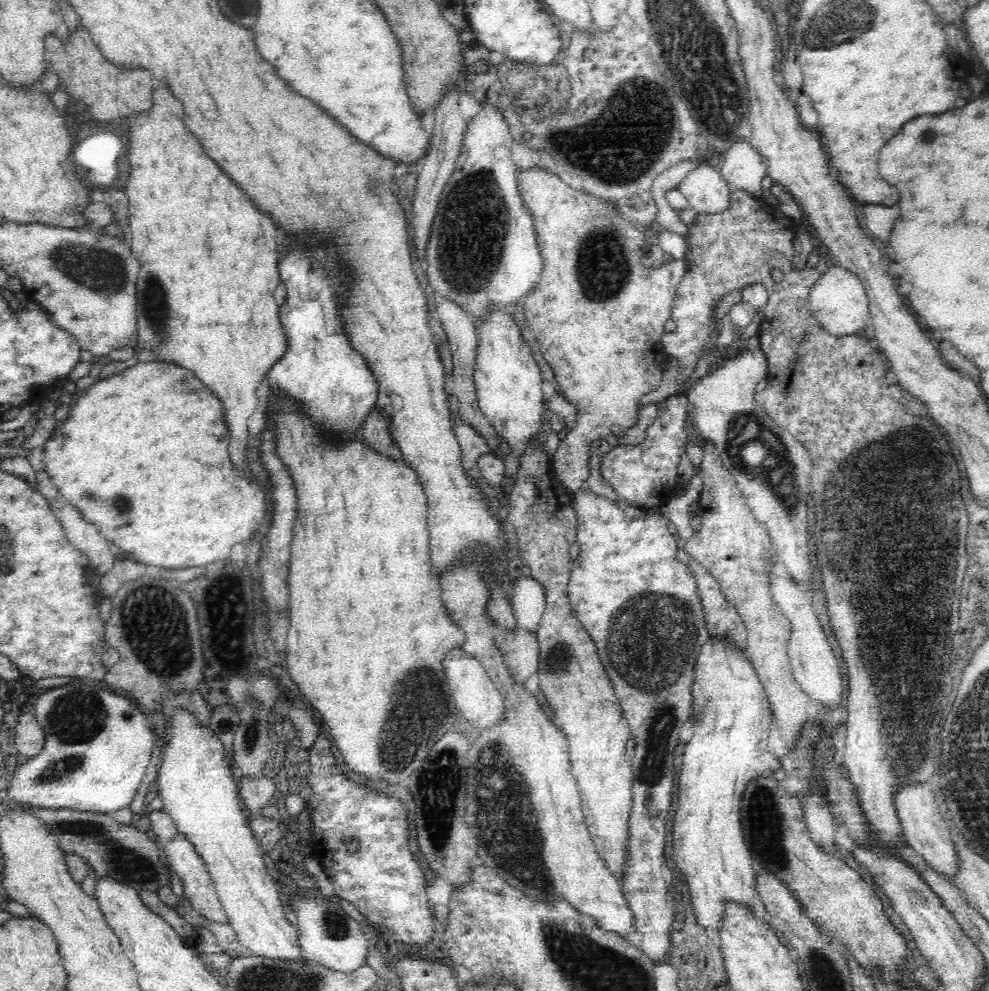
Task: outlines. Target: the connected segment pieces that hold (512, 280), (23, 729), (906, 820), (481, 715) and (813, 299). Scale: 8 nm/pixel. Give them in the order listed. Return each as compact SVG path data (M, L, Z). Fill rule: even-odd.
M492 103L482 104L482 110L467 124L463 149L456 160L456 170L444 187L426 250L426 274L430 276L428 280L436 294L452 299L473 318L479 319L485 308L496 301L514 312L516 304L522 303L540 272L542 258L533 217L527 205L523 204L517 187L518 170L512 157L515 143L504 113Z
M26 713L19 716L15 730L15 748L18 753L30 759L44 751L46 738L34 714Z
M928 784L902 788L896 796L896 809L899 810L900 823L902 823L907 844L918 856L925 860L925 864L930 866L933 871L942 875L944 880L954 883L956 874L962 868L956 843L952 841L952 835L955 831L940 815L940 807L936 804Z
M452 648L444 654L444 672L450 684L452 699L464 720L466 728L475 726L479 731L497 723L504 716L504 702L498 688L488 677L486 667L463 648Z
M832 262L829 270L811 288L809 301L812 316L828 335L840 337L861 334L870 323L868 295L861 280Z

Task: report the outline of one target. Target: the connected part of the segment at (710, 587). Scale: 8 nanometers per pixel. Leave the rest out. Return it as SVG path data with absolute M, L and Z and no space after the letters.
M683 548L677 549L677 558L694 570L697 592L701 598L705 625L709 635L724 633L730 641L734 641L740 649L747 648L747 630L745 624L727 601L722 587L705 568L692 558Z

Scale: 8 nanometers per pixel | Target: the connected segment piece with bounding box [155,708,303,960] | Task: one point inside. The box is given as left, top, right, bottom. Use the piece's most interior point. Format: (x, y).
(199, 792)

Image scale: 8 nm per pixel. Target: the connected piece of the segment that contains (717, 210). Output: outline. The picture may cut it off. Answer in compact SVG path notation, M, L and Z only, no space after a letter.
M702 162L678 184L697 214L718 215L731 208L731 189L719 167Z

